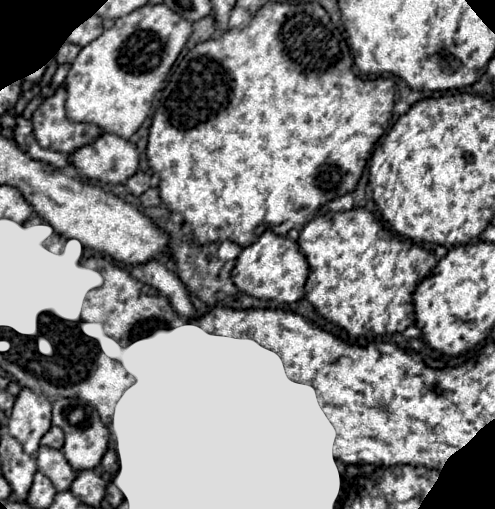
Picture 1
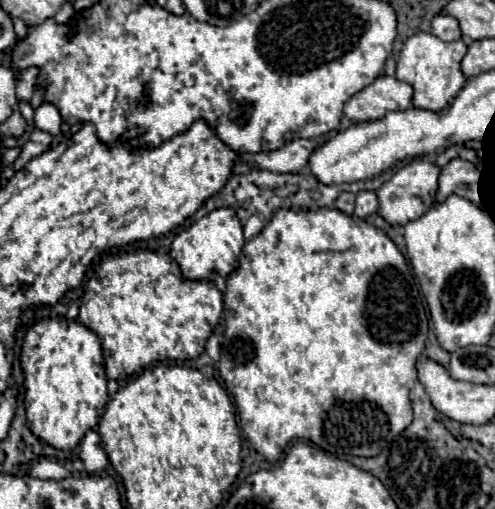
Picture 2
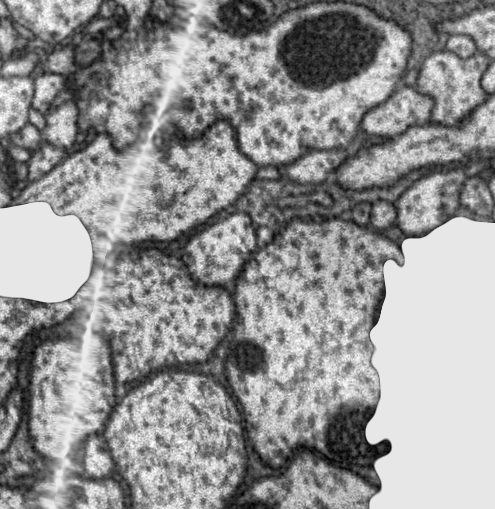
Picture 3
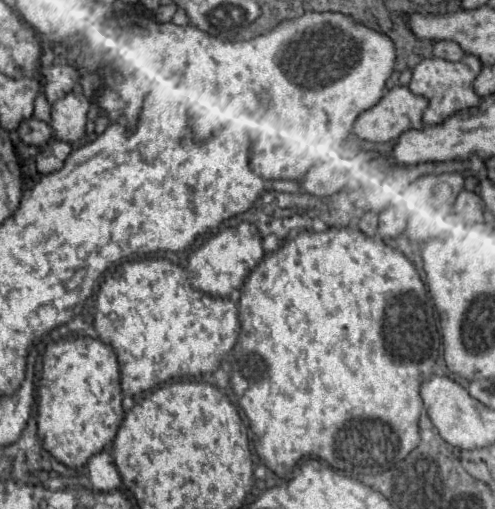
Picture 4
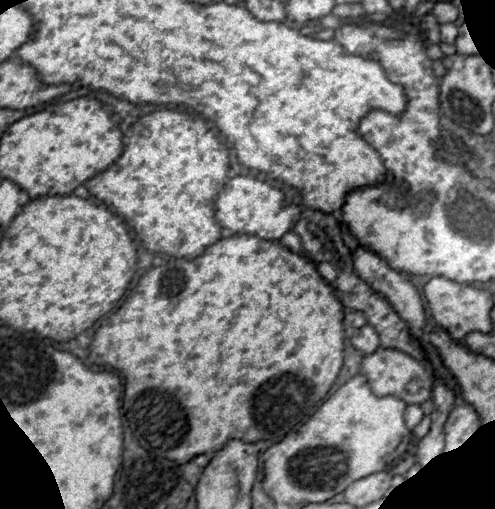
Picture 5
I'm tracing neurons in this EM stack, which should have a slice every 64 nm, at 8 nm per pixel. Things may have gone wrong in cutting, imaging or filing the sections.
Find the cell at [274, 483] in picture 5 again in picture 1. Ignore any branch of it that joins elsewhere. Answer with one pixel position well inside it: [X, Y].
[112, 83]

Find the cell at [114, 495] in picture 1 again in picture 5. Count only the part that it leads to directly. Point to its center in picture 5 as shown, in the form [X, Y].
[448, 33]

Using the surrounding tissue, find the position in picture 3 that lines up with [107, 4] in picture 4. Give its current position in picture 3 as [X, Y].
[113, 14]

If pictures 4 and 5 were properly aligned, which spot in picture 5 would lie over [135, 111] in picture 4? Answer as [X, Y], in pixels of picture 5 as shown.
[342, 60]

